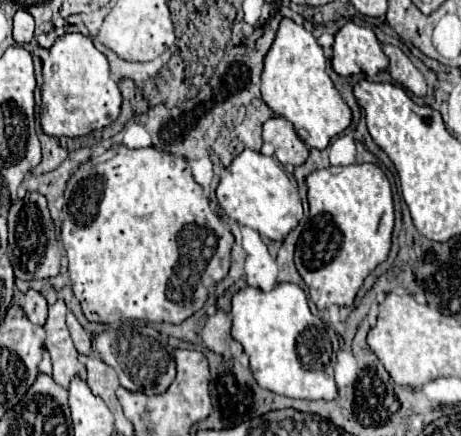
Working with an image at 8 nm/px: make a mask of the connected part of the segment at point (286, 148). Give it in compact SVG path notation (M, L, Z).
M271 117L263 125L263 141L275 147L275 157L283 165L301 165L309 157L307 145L297 137L293 125L283 117Z

